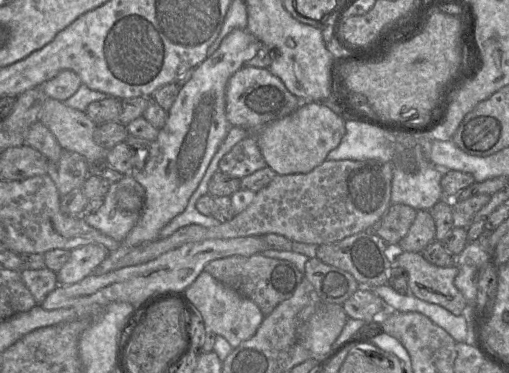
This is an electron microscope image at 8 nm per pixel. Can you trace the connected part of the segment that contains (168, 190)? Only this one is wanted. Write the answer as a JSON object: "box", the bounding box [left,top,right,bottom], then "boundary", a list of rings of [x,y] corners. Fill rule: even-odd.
{"box":[95,29,262,274],"boundary":[[[236,29],[229,33],[220,47],[193,71],[190,80],[179,92],[168,111],[165,126],[156,140],[149,141],[128,135],[125,142],[132,148],[134,165],[131,176],[146,191],[143,212],[136,225],[121,242],[118,250],[109,252],[95,274],[115,270],[115,262],[132,249],[158,239],[161,229],[187,207],[190,197],[198,188],[219,146],[232,127],[226,117],[226,87],[231,76],[252,58],[262,46],[248,30]],[[136,152],[144,155],[136,158]]]}

